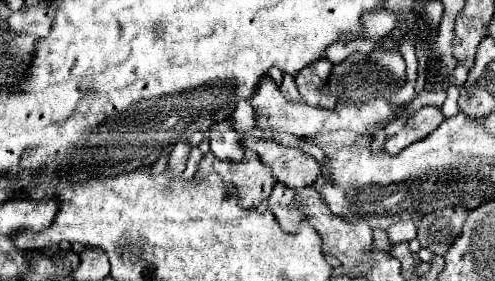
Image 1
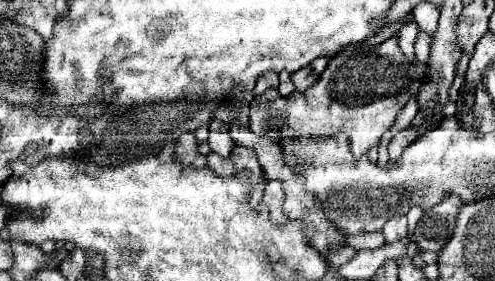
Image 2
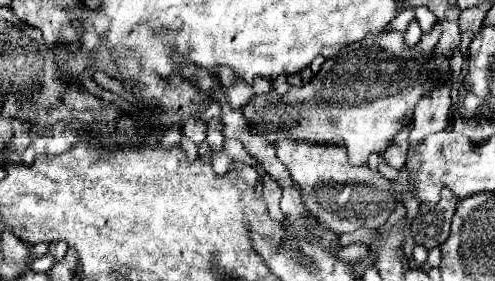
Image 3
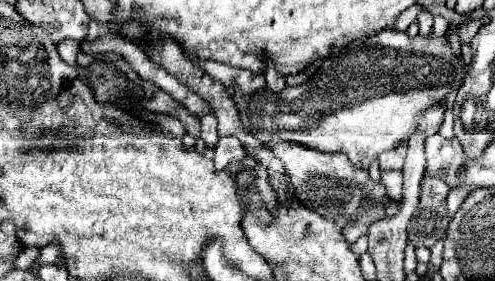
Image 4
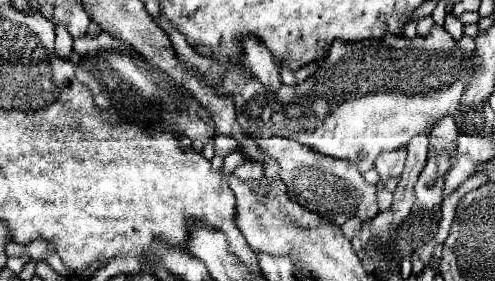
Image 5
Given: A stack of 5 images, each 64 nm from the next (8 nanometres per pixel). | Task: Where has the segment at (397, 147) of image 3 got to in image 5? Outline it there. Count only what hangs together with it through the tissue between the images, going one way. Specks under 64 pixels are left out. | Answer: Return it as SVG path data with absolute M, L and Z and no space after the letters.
M394 150L394 152L384 152L376 158L374 168L380 174L380 182L386 182L388 178L398 178L402 174L406 160L406 150Z

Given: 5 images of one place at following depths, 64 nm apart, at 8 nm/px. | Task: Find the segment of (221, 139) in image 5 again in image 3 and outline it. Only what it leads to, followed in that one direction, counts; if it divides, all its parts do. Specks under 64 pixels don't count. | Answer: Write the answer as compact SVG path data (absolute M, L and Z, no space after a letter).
M226 138L224 140L224 146L222 150L218 152L212 152L212 166L214 166L214 172L216 174L226 174L234 168L240 168L240 166L254 166L256 160L244 150L242 142L240 140L234 140L234 138Z

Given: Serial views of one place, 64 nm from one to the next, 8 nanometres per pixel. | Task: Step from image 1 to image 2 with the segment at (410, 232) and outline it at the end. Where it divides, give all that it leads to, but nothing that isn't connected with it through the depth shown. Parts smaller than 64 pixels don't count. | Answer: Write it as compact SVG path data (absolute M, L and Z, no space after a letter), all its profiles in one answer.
M394 216L384 224L384 238L386 242L396 242L400 238L408 236L408 228L406 228L406 216Z

